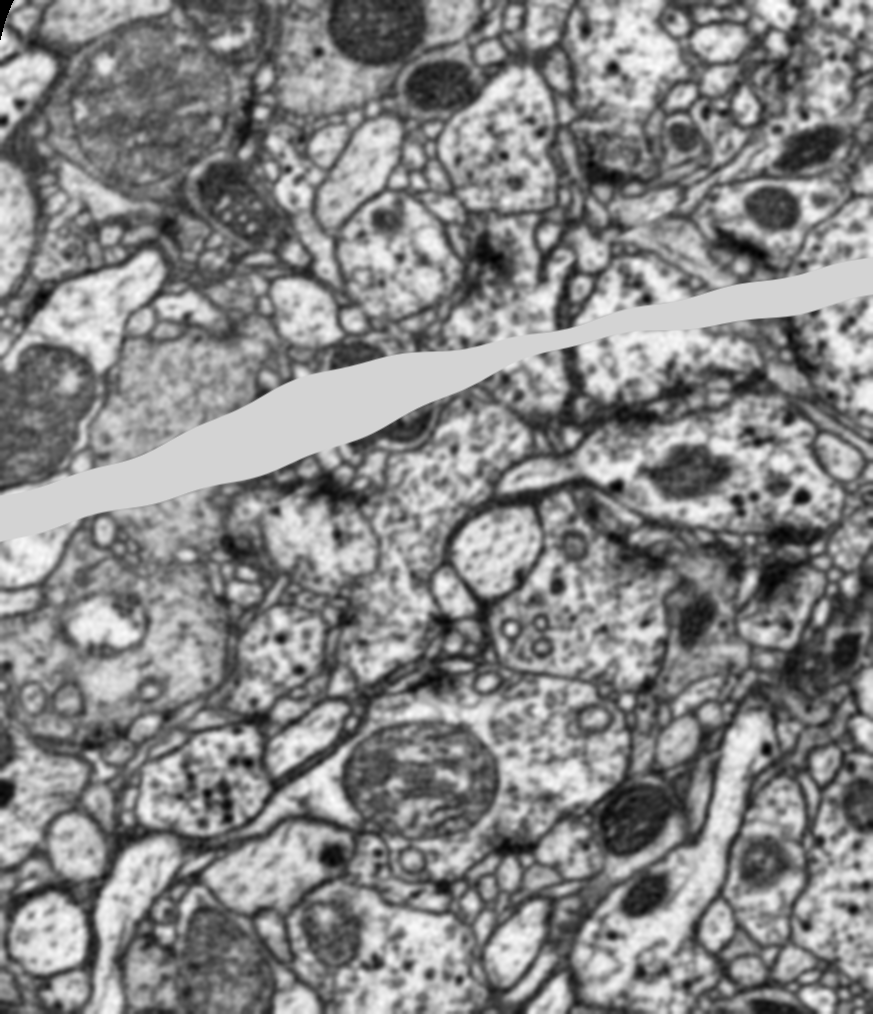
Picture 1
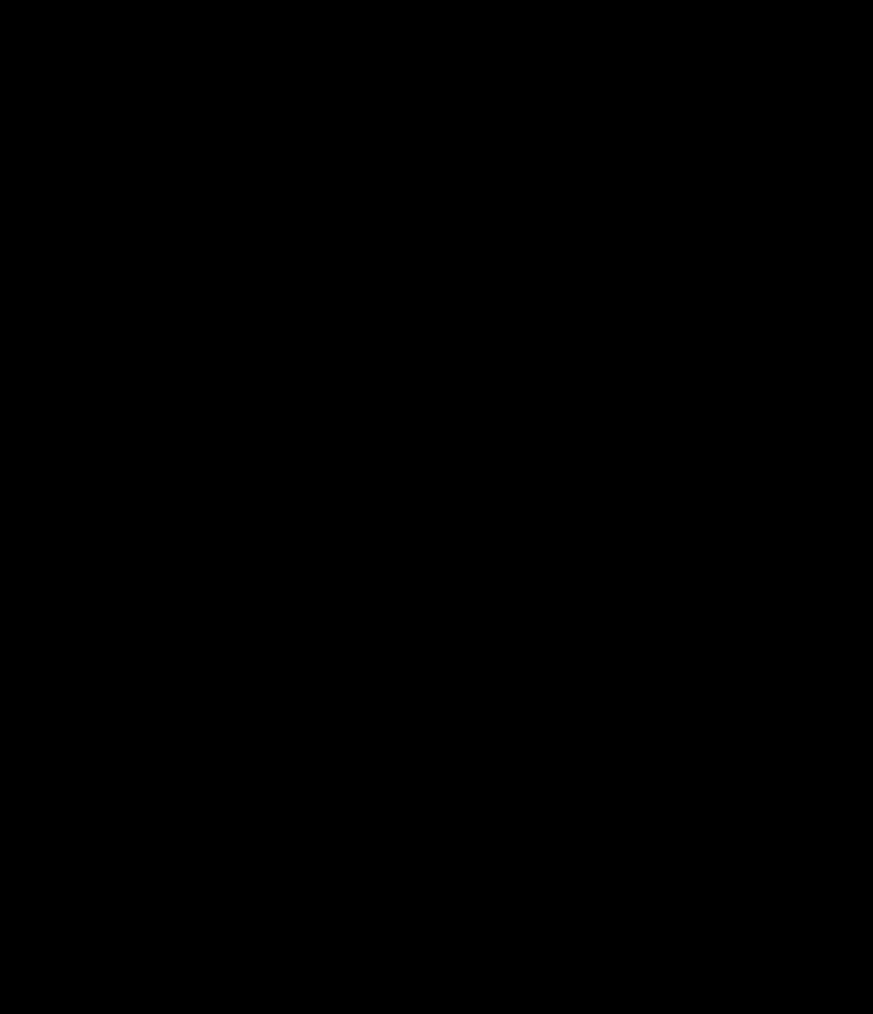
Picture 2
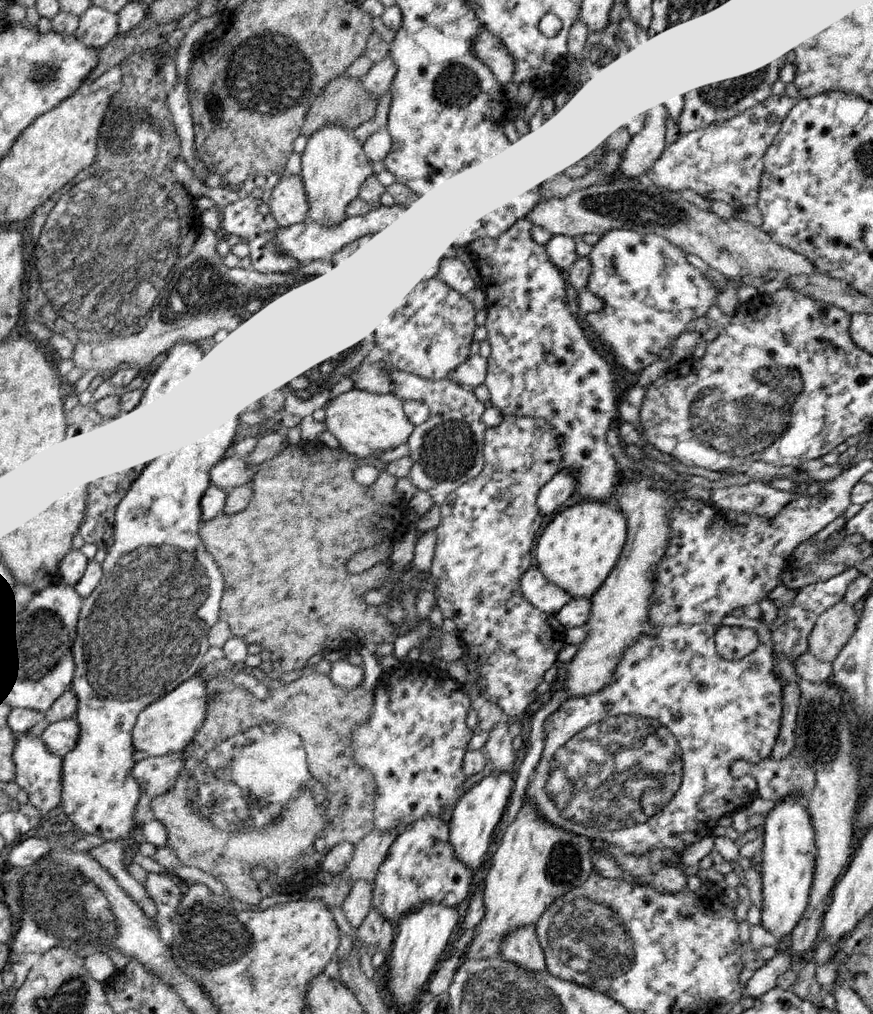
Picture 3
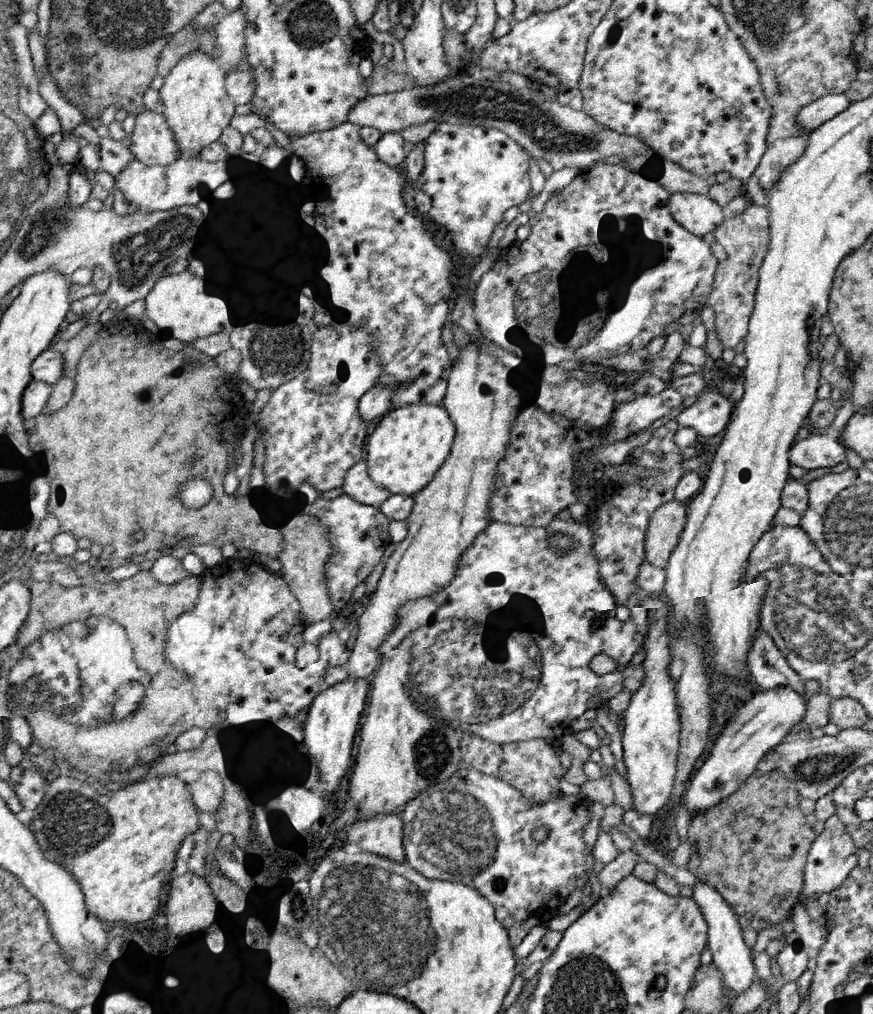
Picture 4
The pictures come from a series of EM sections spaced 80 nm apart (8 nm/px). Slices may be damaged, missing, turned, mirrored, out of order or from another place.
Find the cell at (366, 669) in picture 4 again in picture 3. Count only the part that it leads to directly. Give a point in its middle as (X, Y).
(500, 748)

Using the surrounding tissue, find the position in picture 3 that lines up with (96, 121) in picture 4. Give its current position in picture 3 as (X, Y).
(237, 181)

